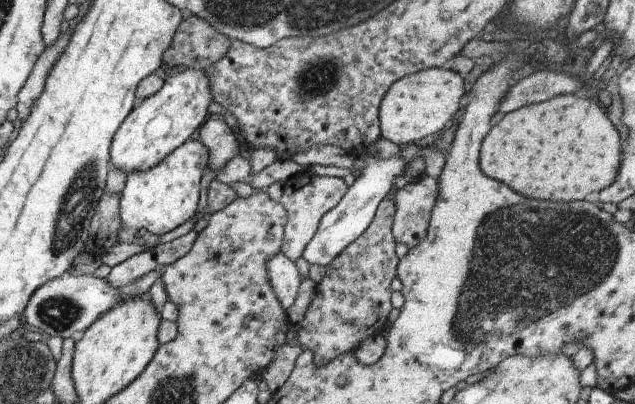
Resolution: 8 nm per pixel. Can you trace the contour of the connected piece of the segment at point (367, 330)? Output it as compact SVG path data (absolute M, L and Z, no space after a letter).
M391 195L379 203L375 218L359 239L327 266L327 276L317 285L315 297L307 307L303 321L298 324L297 339L304 349L313 355L315 367L331 363L335 357L344 352L353 352L367 337L376 337L383 329L389 328L387 315L392 310L391 295L394 292L391 283L398 277L399 259L395 253L396 241L393 239L392 226L395 218L395 203Z

